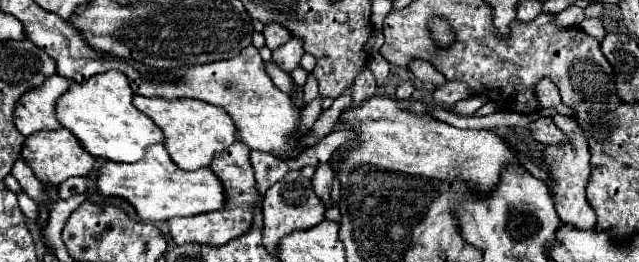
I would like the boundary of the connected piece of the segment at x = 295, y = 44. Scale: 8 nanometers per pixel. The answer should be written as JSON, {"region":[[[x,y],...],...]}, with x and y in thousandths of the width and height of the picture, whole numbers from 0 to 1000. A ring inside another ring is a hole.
{"region":[[[457,141],[454,156],[448,156],[444,172],[438,172],[435,187],[426,195],[426,233],[444,263],[448,279],[454,279],[460,256],[469,248],[469,225],[476,210],[473,187],[473,149],[469,141]]]}

